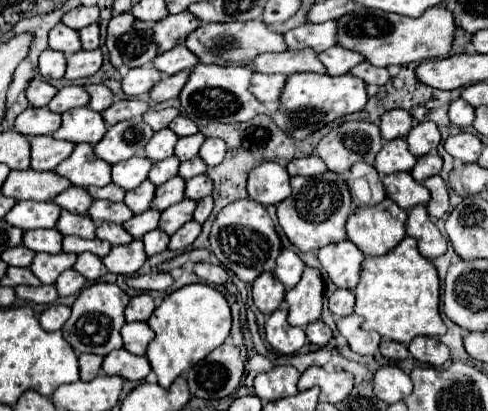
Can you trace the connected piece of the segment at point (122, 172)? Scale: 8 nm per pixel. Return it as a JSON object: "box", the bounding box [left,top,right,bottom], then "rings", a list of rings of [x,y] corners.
{"box":[113,157,153,191],"rings":[[[131,157],[129,161],[121,161],[113,165],[113,183],[129,191],[147,179],[151,165],[153,161],[149,157]]]}

